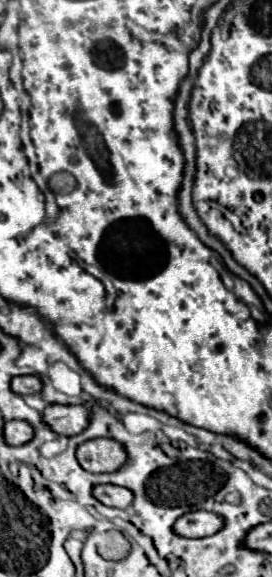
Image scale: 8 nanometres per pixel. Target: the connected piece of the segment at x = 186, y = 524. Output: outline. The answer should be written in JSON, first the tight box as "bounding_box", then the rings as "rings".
{"bounding_box":[175,510,225,538],"rings":[[[197,510],[197,512],[187,512],[177,520],[175,532],[187,538],[205,538],[219,532],[223,526],[225,526],[223,516],[207,510]]]}

